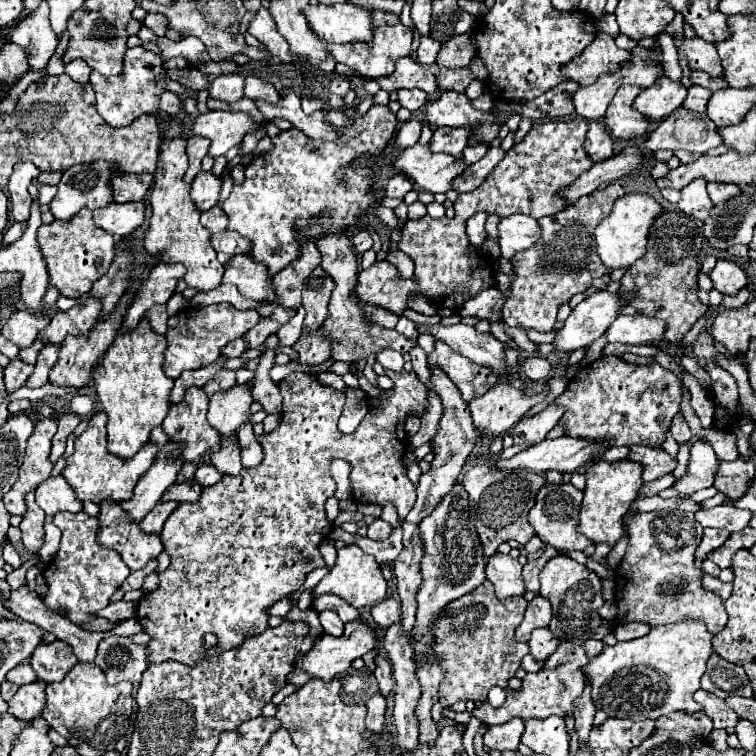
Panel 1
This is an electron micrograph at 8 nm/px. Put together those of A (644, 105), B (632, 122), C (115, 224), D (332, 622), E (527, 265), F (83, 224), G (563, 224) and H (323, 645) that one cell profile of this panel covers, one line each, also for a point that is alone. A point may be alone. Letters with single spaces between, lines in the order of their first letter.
A
B
C
D
E G
F
H

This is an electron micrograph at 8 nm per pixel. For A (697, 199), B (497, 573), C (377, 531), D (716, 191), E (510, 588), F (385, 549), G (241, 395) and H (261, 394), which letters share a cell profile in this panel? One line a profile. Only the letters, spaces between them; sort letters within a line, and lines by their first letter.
A
B E
C
D
F
G
H

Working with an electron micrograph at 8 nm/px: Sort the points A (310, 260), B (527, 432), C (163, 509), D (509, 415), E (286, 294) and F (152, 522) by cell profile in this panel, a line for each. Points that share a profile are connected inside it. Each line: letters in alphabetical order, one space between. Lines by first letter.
A E
B
C F
D

